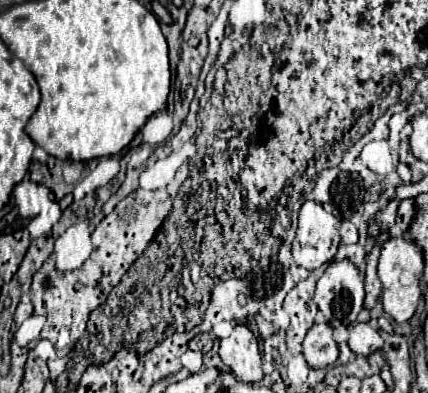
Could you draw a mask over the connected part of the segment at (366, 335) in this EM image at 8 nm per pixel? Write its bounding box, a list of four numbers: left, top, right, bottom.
[348,322,384,358]

